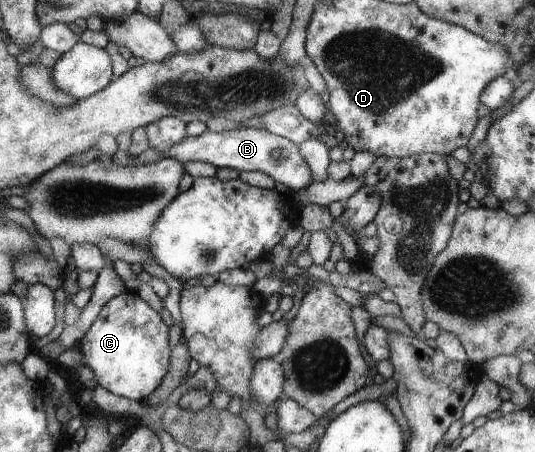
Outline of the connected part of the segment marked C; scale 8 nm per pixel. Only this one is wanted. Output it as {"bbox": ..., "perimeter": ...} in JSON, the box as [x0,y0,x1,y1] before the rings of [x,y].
{"bbox":[76,290,171,402],"perimeter":[[[133,290],[110,299],[76,347],[83,354],[84,364],[93,370],[99,386],[117,396],[142,402],[161,384],[171,356],[165,322]]]}

